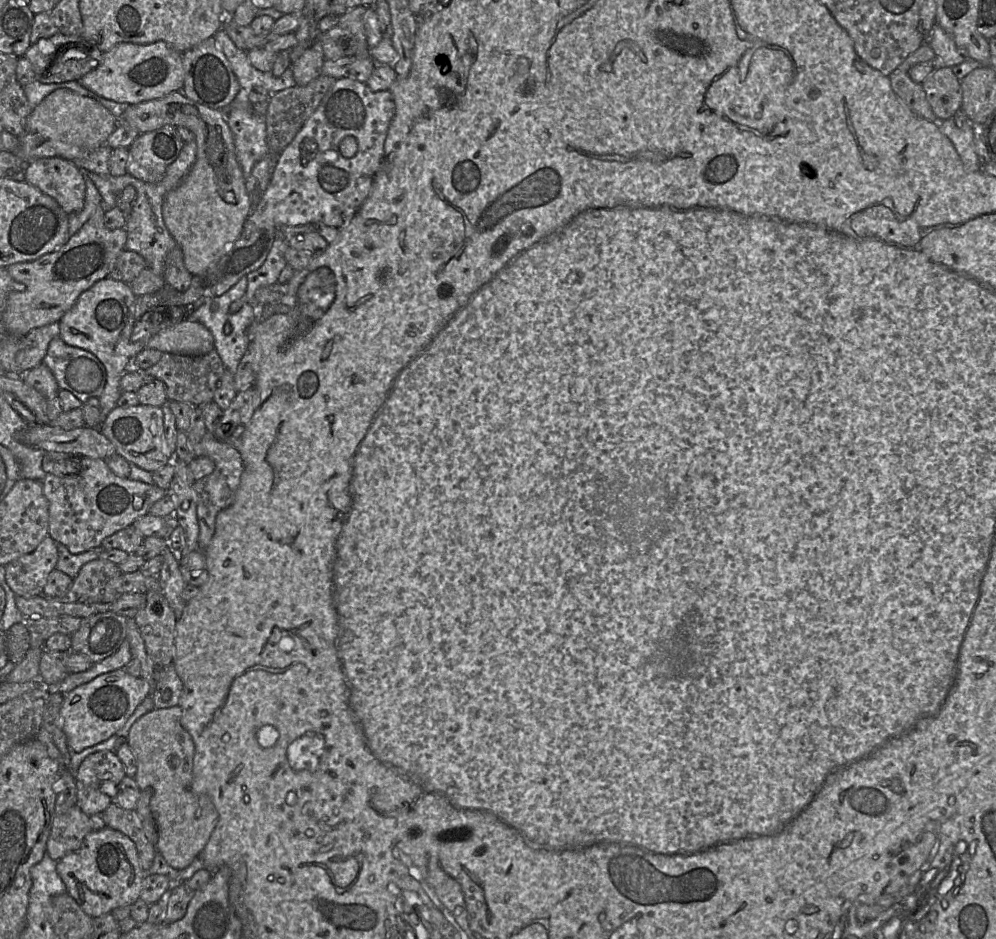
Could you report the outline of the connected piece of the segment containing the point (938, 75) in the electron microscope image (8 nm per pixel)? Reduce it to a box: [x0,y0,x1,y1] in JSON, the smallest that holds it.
[921,67,961,121]

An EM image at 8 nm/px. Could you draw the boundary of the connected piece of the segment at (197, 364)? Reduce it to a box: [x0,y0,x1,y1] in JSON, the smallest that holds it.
[143,349,225,407]

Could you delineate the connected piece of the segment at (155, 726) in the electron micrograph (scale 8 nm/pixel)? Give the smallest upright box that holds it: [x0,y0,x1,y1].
[126,705,218,870]

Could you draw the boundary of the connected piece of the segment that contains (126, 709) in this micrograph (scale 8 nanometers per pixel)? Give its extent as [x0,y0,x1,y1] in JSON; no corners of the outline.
[60,669,152,752]

